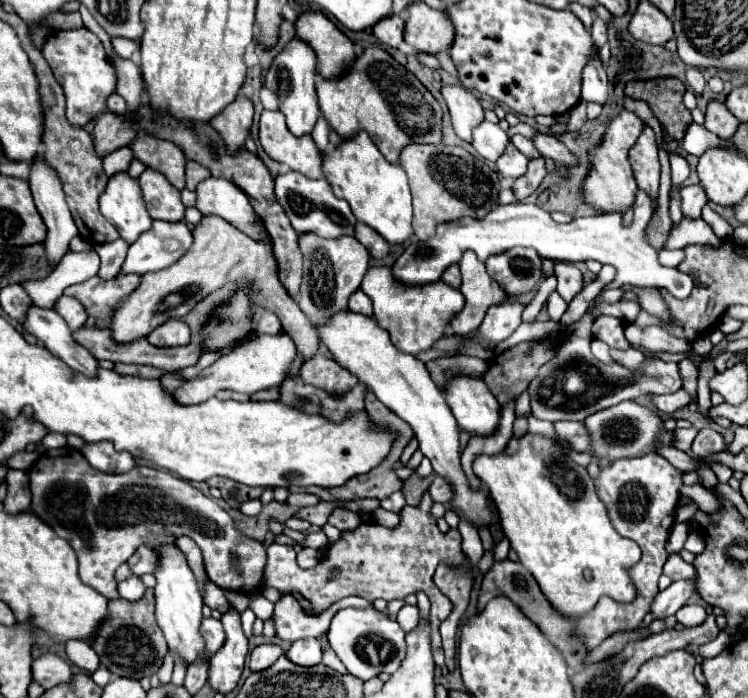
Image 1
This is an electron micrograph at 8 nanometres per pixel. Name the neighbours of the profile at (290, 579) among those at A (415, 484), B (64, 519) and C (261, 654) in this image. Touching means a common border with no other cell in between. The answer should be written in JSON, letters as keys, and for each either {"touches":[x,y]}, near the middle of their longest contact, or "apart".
{"A":{"touches":[418,503]},"B":{"touches":[265,568]},"C":"apart"}

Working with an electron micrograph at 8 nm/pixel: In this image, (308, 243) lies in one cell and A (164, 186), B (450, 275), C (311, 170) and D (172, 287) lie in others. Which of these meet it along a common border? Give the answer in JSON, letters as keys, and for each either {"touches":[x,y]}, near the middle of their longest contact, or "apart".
{"A":"apart","B":"apart","C":"apart","D":{"touches":[303,312]}}

